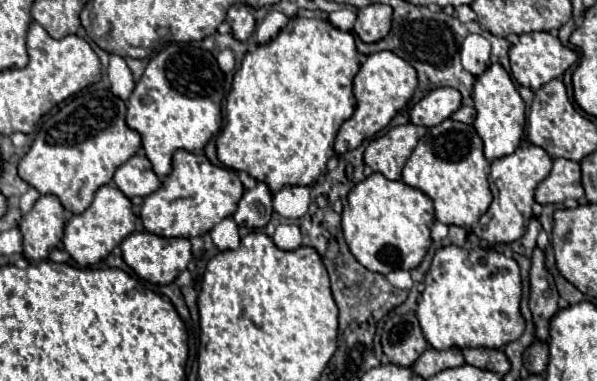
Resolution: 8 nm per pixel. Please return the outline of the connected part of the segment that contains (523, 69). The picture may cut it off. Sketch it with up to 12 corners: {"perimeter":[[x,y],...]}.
{"perimeter":[[550,32],[522,34],[510,48],[518,84],[538,90],[578,54]]}

